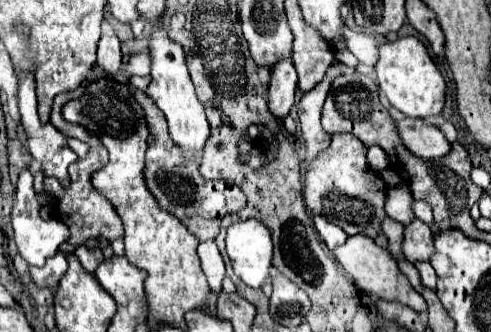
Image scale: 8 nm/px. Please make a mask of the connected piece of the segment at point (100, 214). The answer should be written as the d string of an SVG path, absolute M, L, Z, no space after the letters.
M81 84L77 90L69 92L69 94L59 94L55 98L55 104L53 104L53 112L51 112L51 124L63 132L65 136L71 136L71 138L79 138L83 142L89 142L89 154L83 158L83 160L77 160L71 164L69 168L69 176L71 176L71 184L67 188L63 188L59 182L55 182L53 178L47 178L45 180L45 190L49 194L53 194L57 200L59 200L59 212L63 216L63 222L69 226L71 230L71 238L69 242L75 244L75 246L81 246L81 242L89 240L89 238L95 238L95 236L101 236L101 238L107 238L109 242L117 240L117 238L123 238L123 224L121 224L121 218L117 216L115 208L111 206L109 200L105 200L105 196L101 196L93 186L91 186L91 176L95 170L101 170L105 164L107 164L107 148L101 144L99 136L93 136L87 128L79 126L79 124L69 124L63 116L61 116L61 108L65 102L69 100L75 100L77 96L81 96L81 92L85 92L85 86Z

